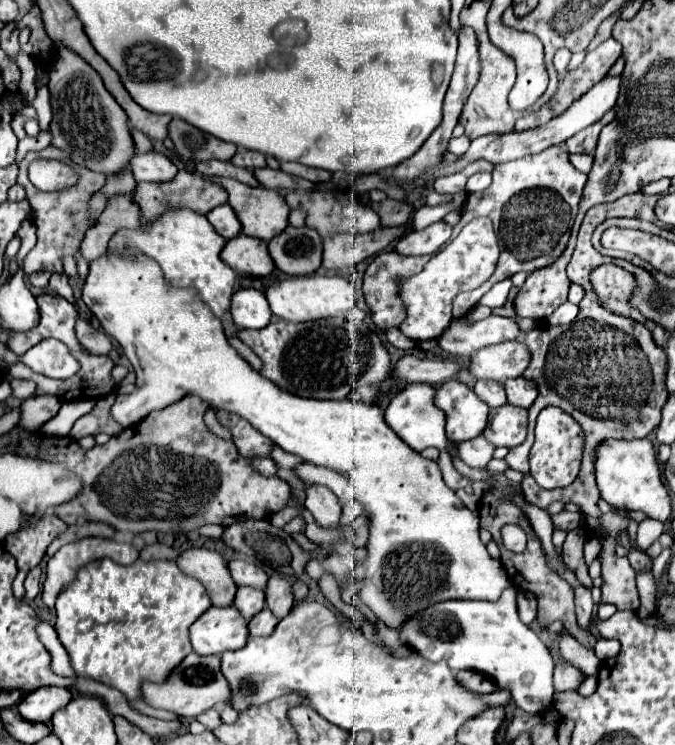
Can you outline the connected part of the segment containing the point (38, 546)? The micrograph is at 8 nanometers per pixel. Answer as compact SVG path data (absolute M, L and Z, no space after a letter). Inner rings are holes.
M53 515L41 517L39 523L19 529L17 533L9 535L5 541L5 549L17 559L17 577L13 581L13 593L17 599L23 599L23 581L29 569L37 567L45 557L45 549L49 543L67 529L65 521L53 521Z

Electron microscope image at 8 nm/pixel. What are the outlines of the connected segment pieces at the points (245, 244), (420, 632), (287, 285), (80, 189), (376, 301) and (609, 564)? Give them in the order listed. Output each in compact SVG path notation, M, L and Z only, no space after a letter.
M239 235L227 241L221 251L221 259L237 275L265 277L275 269L273 259L267 251L267 243L255 237L247 237L247 235Z
M505 589L497 601L451 599L429 605L399 629L401 645L427 661L445 661L449 669L473 669L491 677L497 689L507 689L519 709L541 713L553 703L553 657L543 641L519 619L517 591Z
M305 275L305 277L289 277L285 281L273 283L265 293L273 315L285 321L317 321L323 317L345 315L357 299L355 287L343 277L329 275Z
M47 147L43 151L38 153L27 153L27 157L21 161L21 167L19 167L19 179L17 183L23 185L27 189L27 199L35 211L33 215L33 221L37 225L37 245L27 253L27 257L23 259L23 273L25 275L31 275L35 271L63 271L63 265L61 265L61 257L65 255L73 255L77 251L77 247L81 245L83 241L83 235L85 231L89 229L87 227L87 221L85 221L85 211L87 211L87 201L91 197L91 193L99 191L103 185L105 185L105 175L101 173L93 173L93 171L87 171L87 169L74 166L79 177L79 183L75 187L67 187L63 191L39 191L35 189L35 185L31 185L29 177L27 177L27 167L33 159L48 159L48 160L64 160L69 161L69 156L55 147Z
M395 251L381 253L369 263L369 267L365 271L365 277L363 277L363 297L365 297L365 303L371 309L373 323L381 331L385 331L389 327L399 327L401 321L405 319L405 313L403 313L405 309L401 307L403 303L401 303L401 299L397 297L397 291L395 291L397 289L395 277L411 277L415 273L421 273L425 263L427 263L427 257L403 257L403 255L395 253Z
M601 529L589 531L591 535L603 537L603 549L599 553L603 561L603 603L613 603L619 611L637 611L639 609L639 593L635 587L635 571L631 569L631 563L627 557L615 557L615 547L621 543L629 549L627 533L623 533L619 539L607 537Z

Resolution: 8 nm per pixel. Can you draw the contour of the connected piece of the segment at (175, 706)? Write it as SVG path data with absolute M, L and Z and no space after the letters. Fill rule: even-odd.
M189 653L183 663L167 677L165 683L143 683L143 701L151 707L161 707L167 711L175 711L181 717L197 717L199 713L223 705L231 699L231 687L221 673L221 657L219 655L197 655Z

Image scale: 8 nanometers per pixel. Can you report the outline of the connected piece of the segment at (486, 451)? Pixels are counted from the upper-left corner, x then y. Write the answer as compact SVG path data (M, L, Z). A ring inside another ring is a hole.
M483 435L457 445L459 457L463 457L463 461L469 467L479 467L479 469L483 469L491 461L493 451L495 451L495 445L491 445Z

